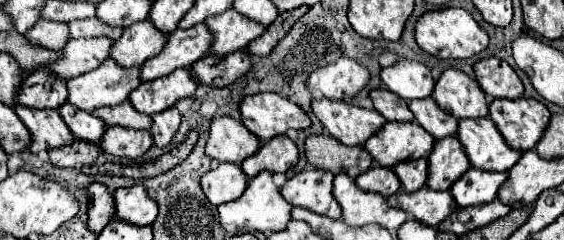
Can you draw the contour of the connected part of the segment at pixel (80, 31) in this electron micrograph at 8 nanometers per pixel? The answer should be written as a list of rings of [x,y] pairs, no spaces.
[[[98,17],[94,19],[82,19],[82,21],[70,21],[70,35],[72,39],[76,37],[110,37],[110,39],[120,39],[122,27],[112,27],[102,23]]]

